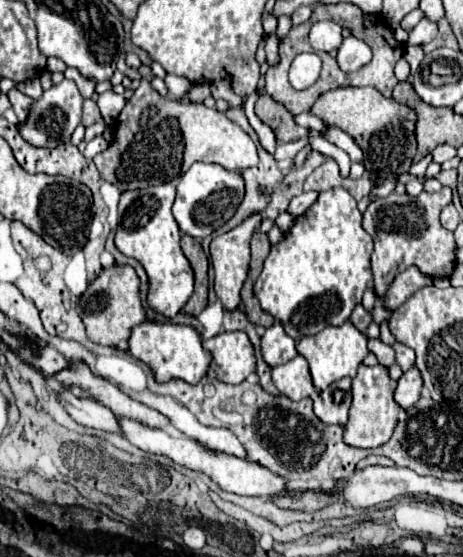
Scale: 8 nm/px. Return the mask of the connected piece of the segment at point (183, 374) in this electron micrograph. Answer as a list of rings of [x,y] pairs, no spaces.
[[[144,321],[136,327],[132,327],[130,335],[130,349],[128,353],[148,365],[154,373],[154,379],[158,383],[166,383],[170,379],[182,379],[190,385],[196,385],[208,369],[210,353],[202,347],[200,333],[190,325],[174,325],[174,323],[150,323]]]

